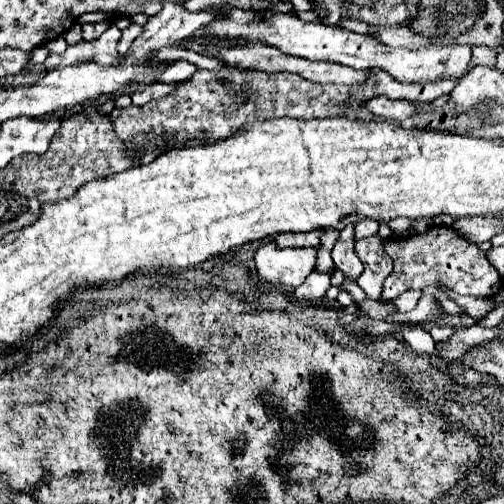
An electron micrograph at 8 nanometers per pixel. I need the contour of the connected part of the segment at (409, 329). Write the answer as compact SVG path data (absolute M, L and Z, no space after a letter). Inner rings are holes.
M410 322L406 326L402 326L402 336L404 340L418 352L418 354L432 354L436 348L434 338L420 326L412 326Z

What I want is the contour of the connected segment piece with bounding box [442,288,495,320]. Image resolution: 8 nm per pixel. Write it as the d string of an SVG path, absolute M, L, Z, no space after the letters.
M442 288L442 292L446 292L456 304L464 308L465 311L475 320L485 317L495 308L495 303L492 298L461 296L452 290L446 290L446 288Z

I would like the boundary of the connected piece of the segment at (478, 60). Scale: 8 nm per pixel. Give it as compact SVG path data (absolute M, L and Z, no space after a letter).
M488 46L474 48L472 50L472 64L470 64L470 68L474 68L474 66L494 66L496 56L498 56L498 50L494 50L494 48L488 48Z

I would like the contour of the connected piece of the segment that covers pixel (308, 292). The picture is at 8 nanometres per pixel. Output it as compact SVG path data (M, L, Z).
M310 272L310 276L306 278L304 284L300 284L296 290L294 290L294 296L296 298L302 298L302 300L320 300L324 298L326 290L330 288L330 278L332 278L332 272Z

